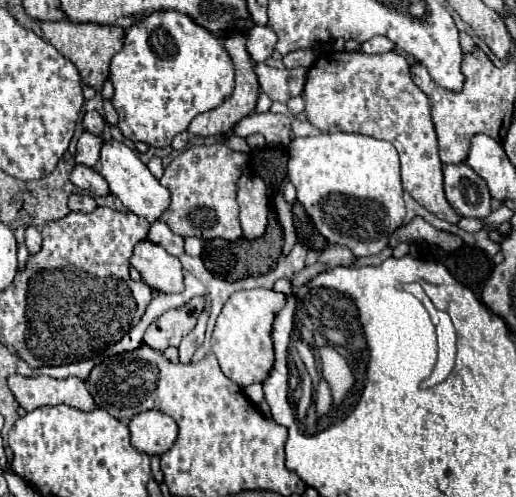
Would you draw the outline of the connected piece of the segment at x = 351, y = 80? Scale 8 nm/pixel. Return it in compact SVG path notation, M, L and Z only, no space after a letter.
M390 50L384 54L362 54L362 52L326 52L310 68L308 80L302 92L306 102L308 120L322 132L356 132L372 138L382 138L394 144L400 154L402 186L404 190L426 210L436 214L442 220L452 220L452 206L446 202L442 190L442 162L436 148L436 132L430 120L428 96L412 82L410 64L404 56Z

